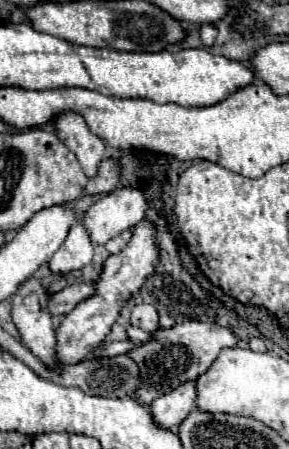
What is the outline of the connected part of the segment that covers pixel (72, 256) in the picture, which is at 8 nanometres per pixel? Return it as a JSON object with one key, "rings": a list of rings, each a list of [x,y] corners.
{"rings":[[[76,223],[70,229],[64,245],[54,253],[48,265],[54,275],[64,275],[64,273],[70,273],[70,271],[76,271],[88,265],[92,261],[92,255],[94,255],[94,245],[84,225]]]}

